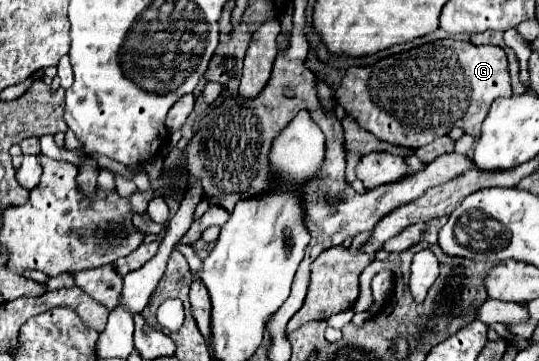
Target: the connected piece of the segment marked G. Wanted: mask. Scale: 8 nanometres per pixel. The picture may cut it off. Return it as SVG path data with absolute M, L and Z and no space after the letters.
M439 39L433 43L425 43L411 51L383 57L367 67L349 67L339 89L335 91L337 103L363 129L367 129L381 141L401 147L429 145L437 137L449 135L453 127L461 127L469 135L479 137L481 123L485 121L493 99L509 95L511 95L511 81L503 49L495 45L473 45L469 41L457 39Z

